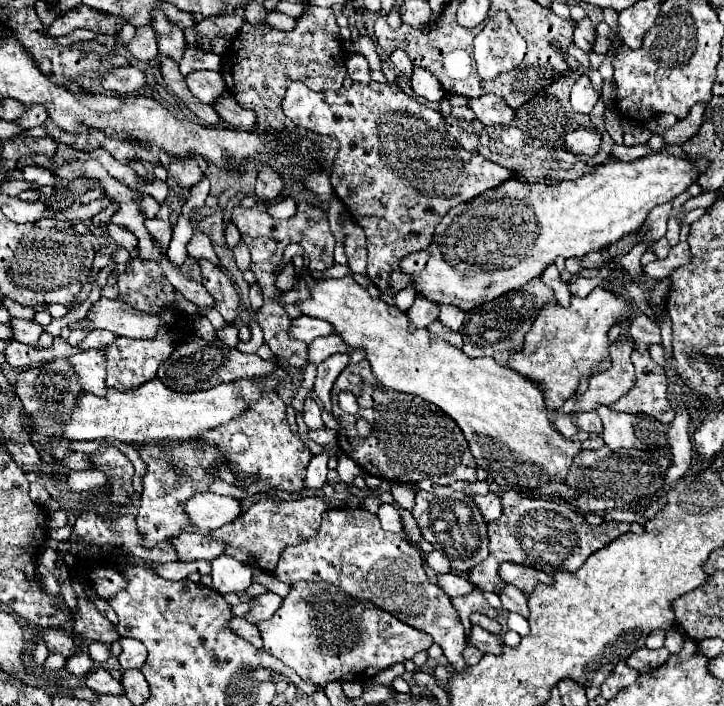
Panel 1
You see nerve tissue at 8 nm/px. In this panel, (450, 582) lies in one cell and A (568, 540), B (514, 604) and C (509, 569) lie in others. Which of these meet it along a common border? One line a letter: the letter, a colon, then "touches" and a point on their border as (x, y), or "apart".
A: touches (470, 581)
B: apart
C: apart

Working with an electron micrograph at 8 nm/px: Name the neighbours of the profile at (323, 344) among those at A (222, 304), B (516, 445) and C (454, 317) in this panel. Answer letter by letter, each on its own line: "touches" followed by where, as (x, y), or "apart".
A: apart
B: touches (342, 340)
C: apart

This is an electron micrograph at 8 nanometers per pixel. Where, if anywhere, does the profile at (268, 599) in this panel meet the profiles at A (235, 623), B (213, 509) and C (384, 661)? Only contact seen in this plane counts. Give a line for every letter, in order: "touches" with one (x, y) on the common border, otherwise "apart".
A: touches (248, 621)
B: apart
C: touches (273, 613)

